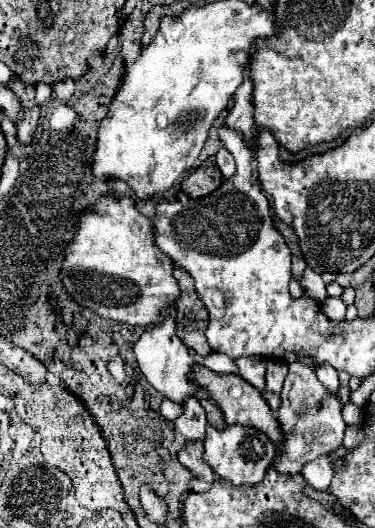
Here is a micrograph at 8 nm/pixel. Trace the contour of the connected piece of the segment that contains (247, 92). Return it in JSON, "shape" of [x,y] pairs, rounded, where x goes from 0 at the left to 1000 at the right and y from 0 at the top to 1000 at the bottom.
{"shape":[[[667,116],[651,123],[651,153],[635,165],[635,172],[624,176],[624,203],[608,214],[603,229],[613,229],[619,241],[640,241],[640,248],[651,252],[656,267],[667,278],[677,275],[677,259],[683,252],[672,252],[677,244],[677,199],[672,199],[672,172],[677,172],[677,157],[667,150]]]}

